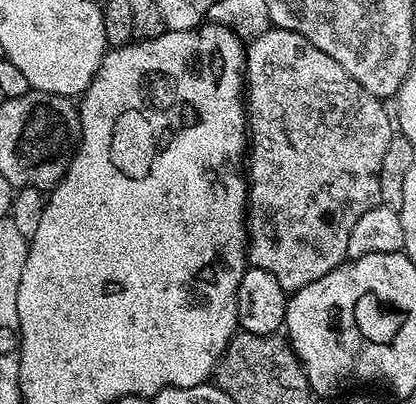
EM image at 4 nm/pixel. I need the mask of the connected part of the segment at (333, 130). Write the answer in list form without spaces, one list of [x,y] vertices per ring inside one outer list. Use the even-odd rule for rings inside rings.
[[[270,26],[268,30],[252,36],[248,40],[247,50],[245,53],[245,81],[243,84],[243,94],[245,96],[245,114],[248,116],[255,111],[257,115],[257,107],[261,105],[261,99],[271,95],[273,99],[283,99],[283,91],[287,89],[283,83],[285,77],[307,77],[311,81],[315,81],[311,87],[315,91],[311,91],[315,95],[315,105],[311,109],[315,109],[313,119],[309,119],[309,125],[299,121],[299,127],[295,129],[295,121],[293,121],[293,131],[291,131],[291,121],[275,121],[275,129],[259,129],[255,125],[255,135],[247,135],[247,259],[250,264],[259,269],[263,269],[267,273],[271,273],[271,277],[275,277],[275,281],[279,281],[279,285],[283,285],[283,289],[287,293],[292,293],[303,289],[303,285],[311,285],[311,281],[319,281],[319,277],[327,277],[327,273],[331,273],[331,269],[335,269],[339,264],[344,263],[347,258],[347,240],[351,237],[351,229],[355,226],[355,221],[359,221],[359,217],[363,217],[363,213],[367,213],[367,209],[377,206],[373,199],[381,203],[381,194],[379,193],[379,169],[383,169],[383,156],[387,145],[391,145],[395,134],[395,123],[391,118],[389,111],[384,102],[375,98],[371,93],[367,93],[367,89],[363,89],[363,85],[359,85],[355,81],[355,77],[351,77],[351,73],[347,73],[347,69],[343,69],[343,65],[339,65],[339,61],[335,61],[331,57],[327,57],[327,53],[323,53],[323,49],[315,49],[315,45],[311,45],[299,33],[288,31],[287,29],[279,29],[275,26]],[[327,67],[327,87],[321,87],[321,79]],[[329,99],[337,101],[335,105],[335,121],[319,121],[319,113],[327,115],[325,111],[333,111],[333,107],[329,107]]]

